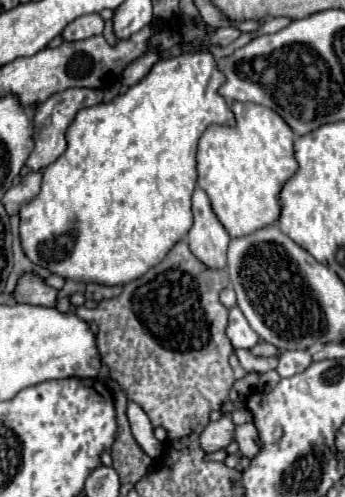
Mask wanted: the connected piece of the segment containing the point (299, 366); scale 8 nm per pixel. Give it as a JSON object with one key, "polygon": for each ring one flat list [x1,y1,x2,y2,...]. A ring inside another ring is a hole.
{"polygon":[[284,351,278,359,278,375,280,377,292,377,296,373,302,373,312,363,312,357,308,351]]}

